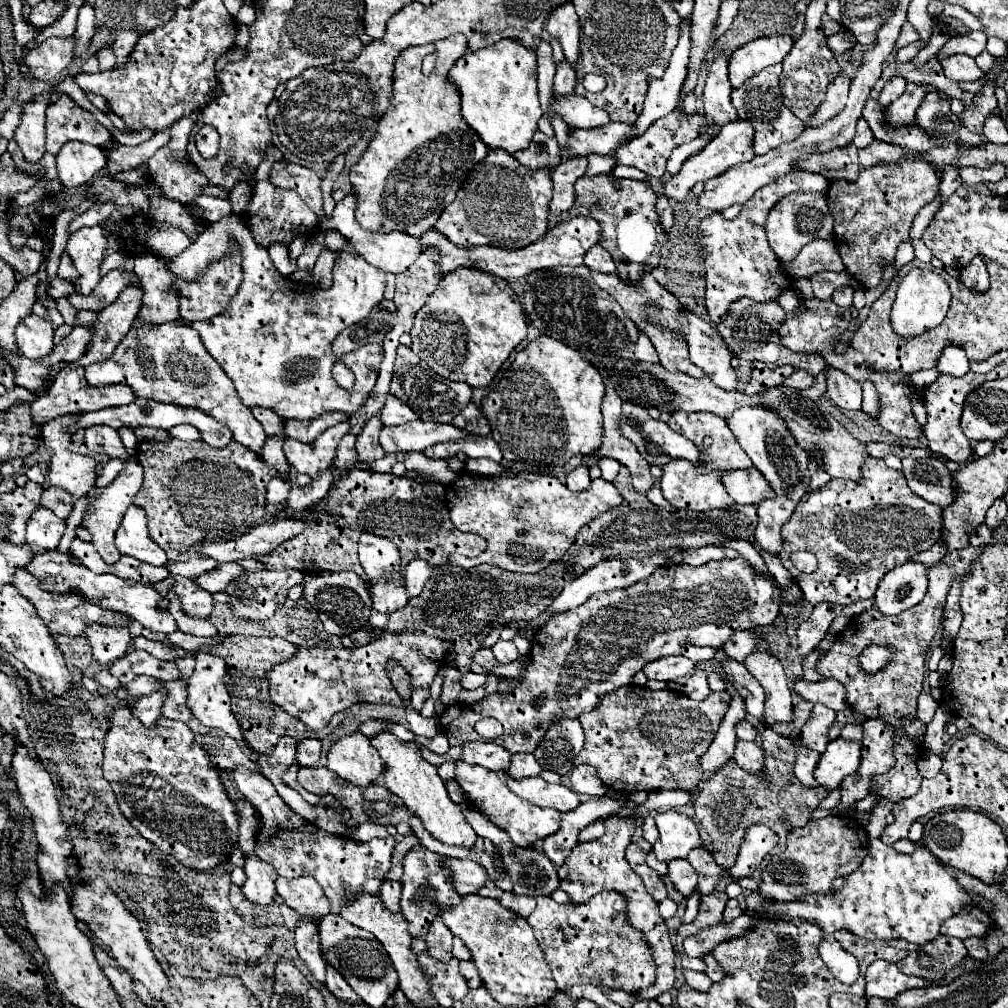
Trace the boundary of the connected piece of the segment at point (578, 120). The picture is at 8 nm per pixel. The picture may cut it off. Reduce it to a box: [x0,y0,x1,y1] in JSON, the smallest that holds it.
[552,94,610,128]

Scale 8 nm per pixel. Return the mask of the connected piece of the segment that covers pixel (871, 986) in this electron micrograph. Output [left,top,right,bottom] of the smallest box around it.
[866,960,930,998]

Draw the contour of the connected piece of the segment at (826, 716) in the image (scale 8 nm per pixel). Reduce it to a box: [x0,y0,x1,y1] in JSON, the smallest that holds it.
[800,704,836,754]

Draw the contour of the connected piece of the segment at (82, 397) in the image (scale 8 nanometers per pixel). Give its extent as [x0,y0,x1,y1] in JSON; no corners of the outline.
[30,362,136,424]

